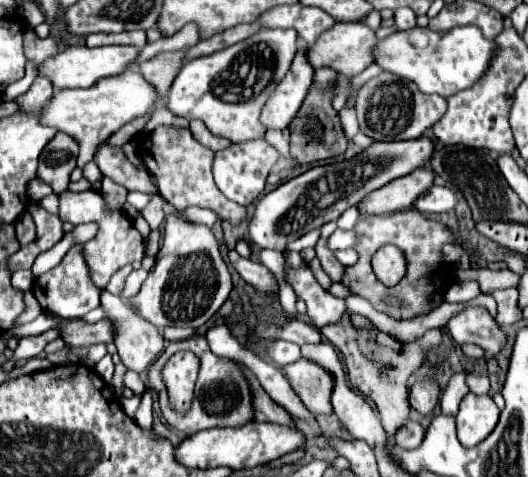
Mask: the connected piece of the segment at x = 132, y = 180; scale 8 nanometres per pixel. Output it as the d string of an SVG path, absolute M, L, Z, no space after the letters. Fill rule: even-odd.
M101 143L95 151L93 161L101 169L101 173L111 177L113 181L119 181L129 191L143 191L143 193L157 193L155 189L155 179L145 171L145 169L135 169L131 161L123 155L119 147Z

